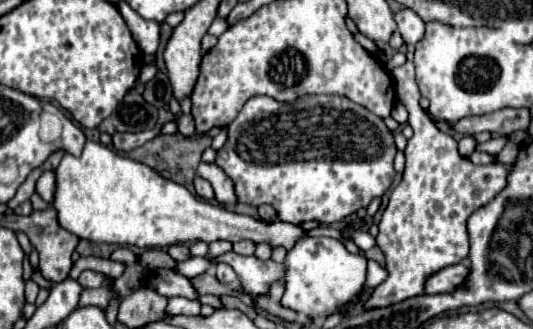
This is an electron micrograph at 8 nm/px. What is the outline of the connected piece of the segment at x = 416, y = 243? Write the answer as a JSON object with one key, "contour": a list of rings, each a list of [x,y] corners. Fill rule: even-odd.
{"contour":[[[407,61],[395,69],[395,91],[409,111],[413,137],[405,147],[405,171],[401,183],[393,189],[389,205],[379,221],[377,245],[385,253],[387,279],[377,285],[365,301],[365,309],[381,309],[401,303],[409,297],[423,295],[425,277],[467,259],[467,217],[481,205],[489,203],[505,185],[509,165],[473,165],[457,153],[457,141],[441,133],[427,111],[419,105],[419,89],[415,83],[415,65]]]}

